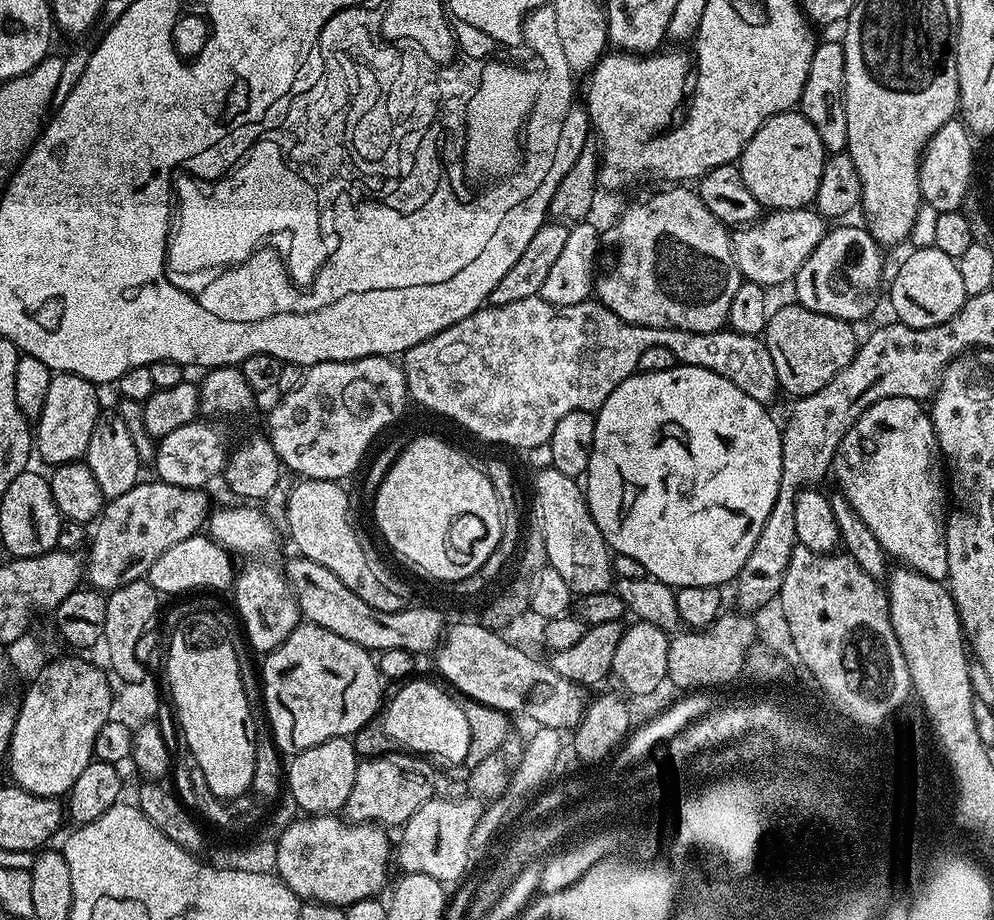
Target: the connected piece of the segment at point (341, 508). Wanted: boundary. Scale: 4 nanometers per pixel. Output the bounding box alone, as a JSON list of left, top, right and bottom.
[282,479,406,612]

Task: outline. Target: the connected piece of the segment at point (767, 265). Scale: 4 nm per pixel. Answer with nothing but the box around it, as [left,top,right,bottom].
[731,207,825,290]

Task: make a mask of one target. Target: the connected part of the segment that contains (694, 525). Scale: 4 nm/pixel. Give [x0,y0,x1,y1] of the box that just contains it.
[586,364,781,589]

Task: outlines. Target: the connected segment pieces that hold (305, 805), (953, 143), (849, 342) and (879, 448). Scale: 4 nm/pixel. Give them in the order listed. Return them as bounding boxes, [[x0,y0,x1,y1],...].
[[286,736,358,814],[920,118,973,213],[762,302,858,398],[832,398,948,581]]

